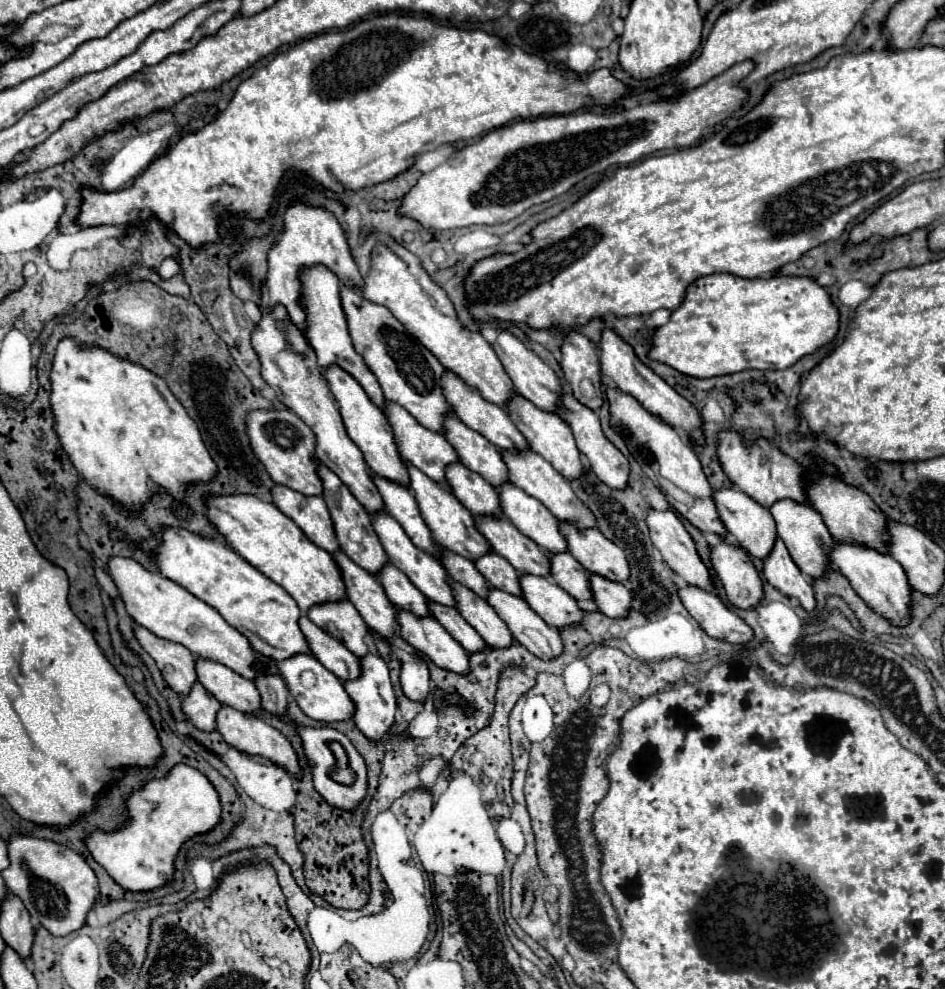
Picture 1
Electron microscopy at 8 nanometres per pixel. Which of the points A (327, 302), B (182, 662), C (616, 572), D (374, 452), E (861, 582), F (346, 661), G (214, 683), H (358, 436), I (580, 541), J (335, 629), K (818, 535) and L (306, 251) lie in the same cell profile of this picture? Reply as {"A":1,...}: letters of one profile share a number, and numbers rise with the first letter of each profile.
{"A":1,"B":2,"C":3,"D":4,"E":5,"F":6,"G":7,"H":4,"I":3,"J":8,"K":9,"L":10}

